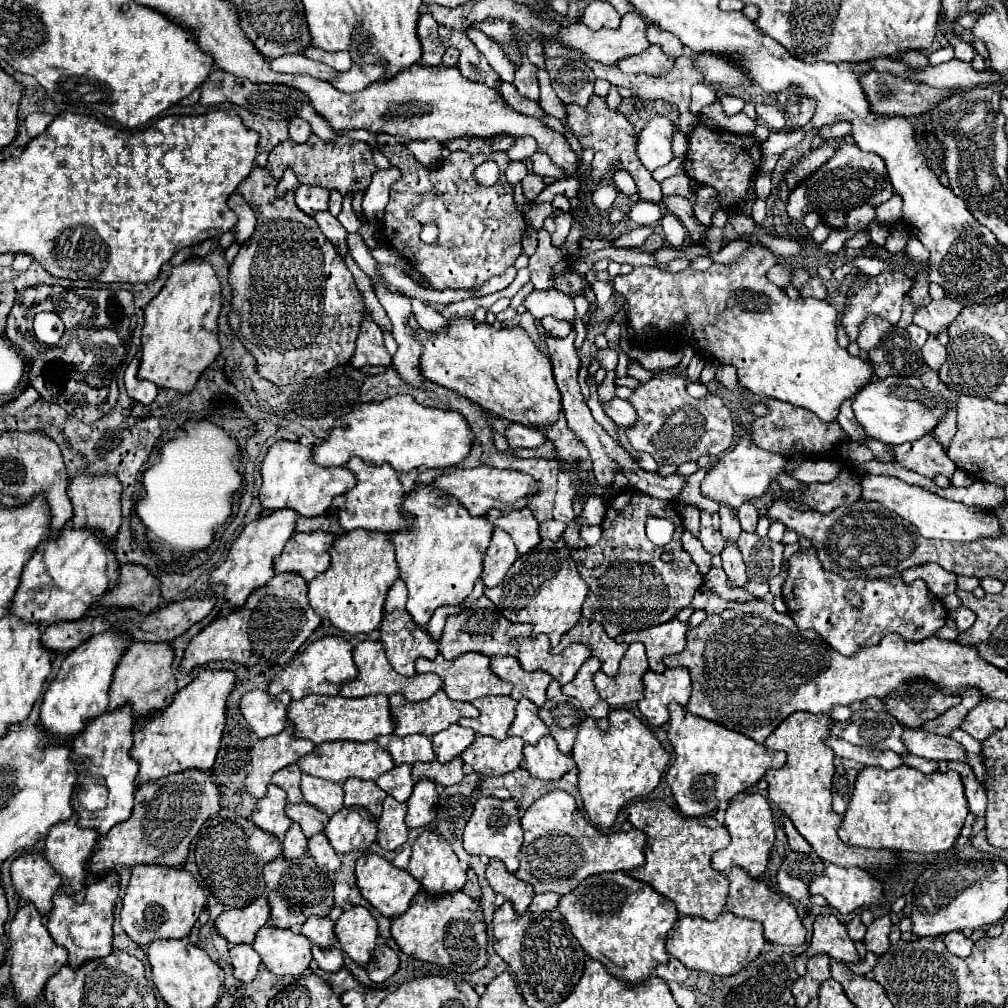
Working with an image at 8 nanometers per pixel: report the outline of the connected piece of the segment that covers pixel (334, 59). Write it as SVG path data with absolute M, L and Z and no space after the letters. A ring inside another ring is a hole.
M311 46L311 48L307 48L305 56L311 58L311 60L329 64L331 68L335 68L339 72L347 72L353 66L353 60L351 60L351 56L347 52L325 52L325 50L319 50L319 48Z

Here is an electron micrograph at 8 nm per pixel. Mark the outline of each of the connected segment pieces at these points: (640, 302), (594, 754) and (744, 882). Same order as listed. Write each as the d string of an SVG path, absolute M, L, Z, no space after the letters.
M756 243L741 254L733 266L721 266L713 262L705 272L687 268L677 274L653 266L635 266L633 272L619 274L613 280L613 288L627 298L627 322L635 330L637 342L641 342L641 336L645 336L649 328L655 328L655 332L649 334L651 338L661 338L661 342L667 344L677 342L677 332L689 334L687 342L705 358L719 364L733 364L743 388L765 398L777 398L781 402L807 408L821 420L831 422L837 416L839 404L847 398L853 398L855 392L871 380L873 366L839 348L837 310L829 302L815 298L791 300L785 290L767 280L765 274L775 264L777 258L760 243Z
M615 708L609 712L609 730L601 732L593 718L585 718L579 726L579 736L573 746L573 760L579 768L579 792L587 816L593 824L607 828L615 822L619 810L633 798L643 798L655 790L667 764L669 752L655 738L651 728L641 722L633 712Z
M735 866L729 872L729 898L727 898L727 910L733 912L735 916L741 918L751 918L763 924L765 930L765 940L775 942L775 944L785 944L785 946L801 946L805 942L807 930L803 928L795 906L779 892L771 890L763 880L751 878L743 868Z

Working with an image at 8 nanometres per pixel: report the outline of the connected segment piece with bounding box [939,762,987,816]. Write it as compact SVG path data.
M939 762L939 770L947 772L947 770L955 770L961 774L963 786L965 786L965 796L969 800L969 810L975 816L985 816L985 806L987 806L987 796L985 790L981 788L981 784L975 780L975 774L971 770L969 764L963 762Z

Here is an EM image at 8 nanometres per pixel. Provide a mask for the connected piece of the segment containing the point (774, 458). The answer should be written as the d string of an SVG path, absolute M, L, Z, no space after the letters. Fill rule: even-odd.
M743 426L737 444L725 452L719 462L707 472L705 480L701 482L701 492L703 496L715 500L715 502L725 502L733 508L739 508L743 502L761 498L773 480L777 480L779 474L783 474L783 468L787 464L787 458L781 454L771 454L765 450L759 450L755 442L751 442L751 428Z

